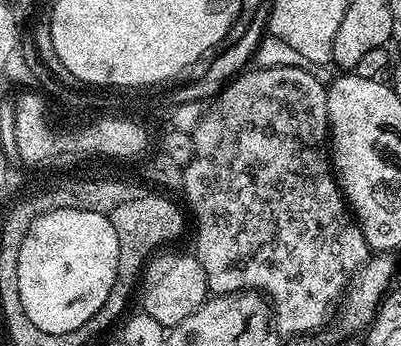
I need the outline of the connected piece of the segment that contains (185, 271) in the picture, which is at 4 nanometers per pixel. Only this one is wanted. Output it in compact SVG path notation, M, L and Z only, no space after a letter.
M169 251L155 254L140 276L140 309L168 329L192 317L192 313L196 313L196 309L200 309L200 305L208 298L206 270L200 265L197 254L185 255L182 251Z

